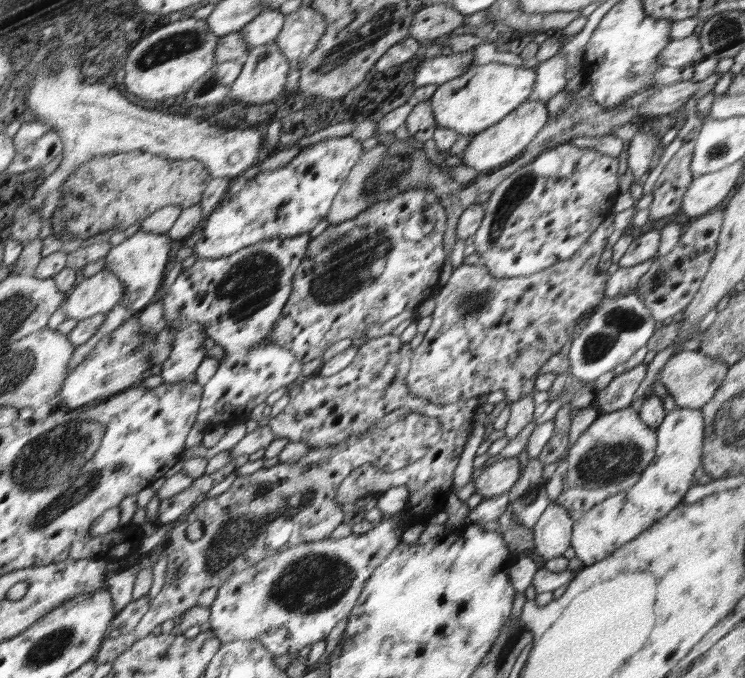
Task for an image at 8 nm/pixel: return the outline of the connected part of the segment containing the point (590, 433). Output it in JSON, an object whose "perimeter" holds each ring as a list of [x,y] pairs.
{"perimeter":[[[634,405],[599,414],[592,424],[568,448],[563,467],[565,488],[602,488],[612,482],[623,482],[651,463],[657,447],[657,431],[639,419]]]}

